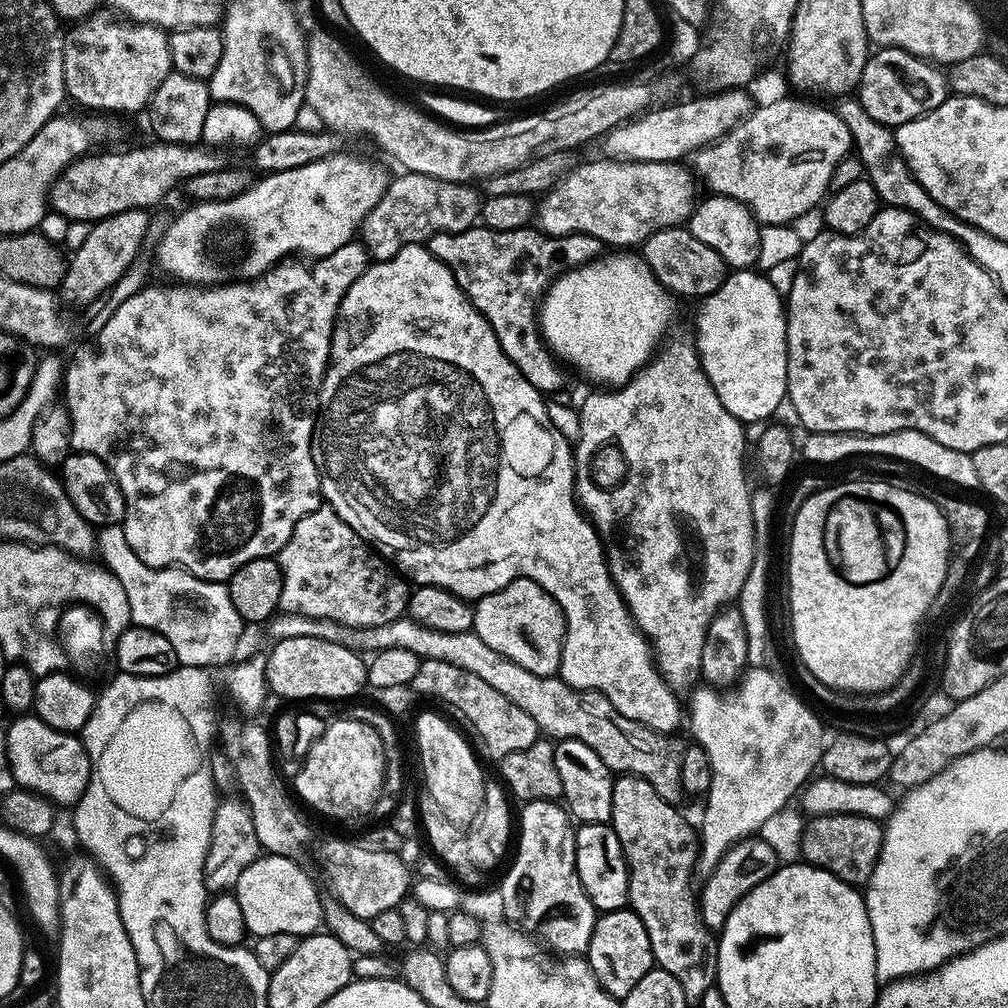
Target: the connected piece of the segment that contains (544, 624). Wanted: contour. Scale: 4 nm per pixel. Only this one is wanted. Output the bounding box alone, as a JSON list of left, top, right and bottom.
[472,576,566,676]

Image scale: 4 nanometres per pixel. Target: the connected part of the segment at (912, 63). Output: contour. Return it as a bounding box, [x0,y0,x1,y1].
[858,48,949,126]

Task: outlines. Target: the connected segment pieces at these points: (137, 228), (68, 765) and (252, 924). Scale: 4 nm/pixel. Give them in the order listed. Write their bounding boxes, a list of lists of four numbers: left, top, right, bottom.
[[62,208,149,305],[8,714,92,805],[234,854,324,938]]

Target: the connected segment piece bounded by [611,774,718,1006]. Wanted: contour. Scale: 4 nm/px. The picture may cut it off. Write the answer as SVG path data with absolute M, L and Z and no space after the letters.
M620 774L612 781L612 829L618 834L618 842L628 864L628 902L631 911L642 918L646 934L650 938L652 959L664 971L678 980L685 1000L690 1006L699 1005L700 999L716 984L717 937L713 929L706 926L700 913L698 892L692 889L692 867L698 864L700 841L695 827L688 825L686 817L675 804L660 797L640 776Z

